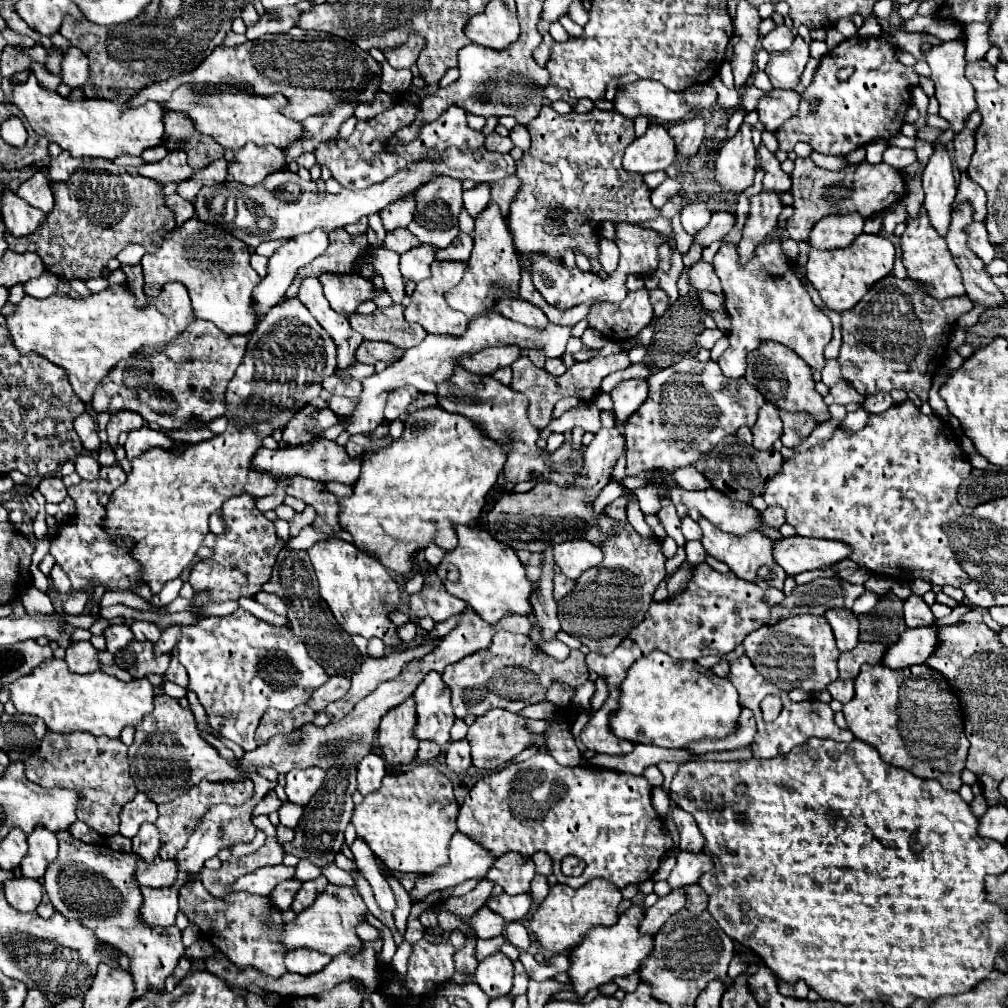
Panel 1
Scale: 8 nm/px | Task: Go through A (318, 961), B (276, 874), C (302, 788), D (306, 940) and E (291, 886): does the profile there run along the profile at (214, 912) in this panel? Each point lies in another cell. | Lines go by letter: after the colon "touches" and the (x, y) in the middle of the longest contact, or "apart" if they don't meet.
A: touches (283, 962)
B: touches (249, 893)
C: apart
D: touches (279, 938)
E: touches (274, 903)

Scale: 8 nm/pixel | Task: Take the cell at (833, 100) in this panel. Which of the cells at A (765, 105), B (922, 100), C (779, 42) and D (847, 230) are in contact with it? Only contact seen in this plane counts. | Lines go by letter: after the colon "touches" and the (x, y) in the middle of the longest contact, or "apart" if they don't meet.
A: touches (793, 114)
B: touches (911, 93)
C: apart
D: apart

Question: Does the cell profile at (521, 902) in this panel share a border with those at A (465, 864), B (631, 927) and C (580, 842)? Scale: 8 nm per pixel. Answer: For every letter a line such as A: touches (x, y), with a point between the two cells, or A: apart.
A: apart
B: apart
C: apart

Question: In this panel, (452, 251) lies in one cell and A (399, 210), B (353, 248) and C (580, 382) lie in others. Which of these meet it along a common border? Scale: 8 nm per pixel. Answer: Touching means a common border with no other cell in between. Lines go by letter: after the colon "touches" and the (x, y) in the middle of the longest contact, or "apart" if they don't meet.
A: apart
B: apart
C: apart

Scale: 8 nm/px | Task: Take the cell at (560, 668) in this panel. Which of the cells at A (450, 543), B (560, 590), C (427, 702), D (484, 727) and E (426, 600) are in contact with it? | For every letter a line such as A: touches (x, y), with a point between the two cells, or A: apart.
A: apart
B: apart
C: touches (450, 697)
D: touches (498, 708)
E: apart

